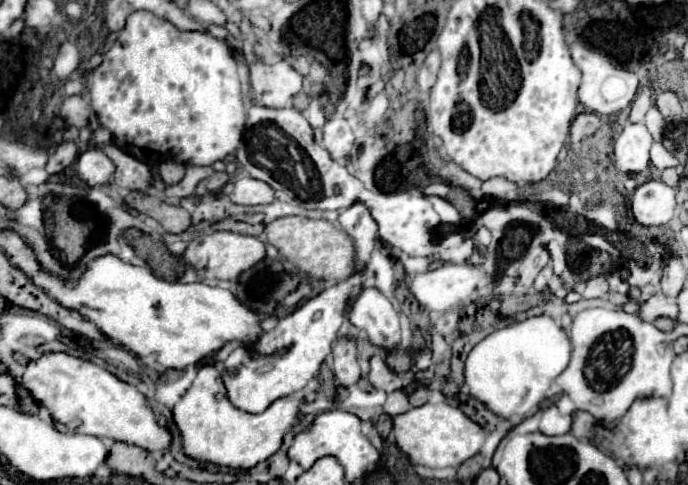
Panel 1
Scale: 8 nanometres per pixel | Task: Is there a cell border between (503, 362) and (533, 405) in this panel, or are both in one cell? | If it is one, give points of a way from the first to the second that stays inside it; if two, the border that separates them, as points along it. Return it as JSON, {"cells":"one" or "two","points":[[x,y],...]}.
{"cells":"one","points":[[535,389]]}

